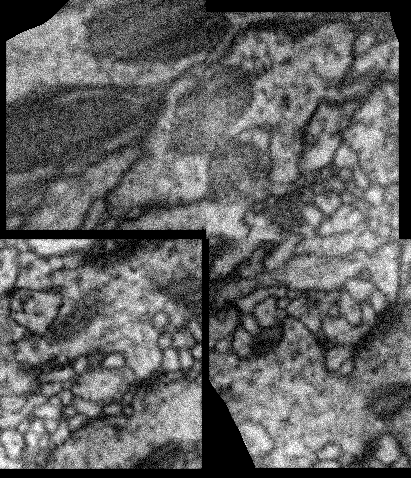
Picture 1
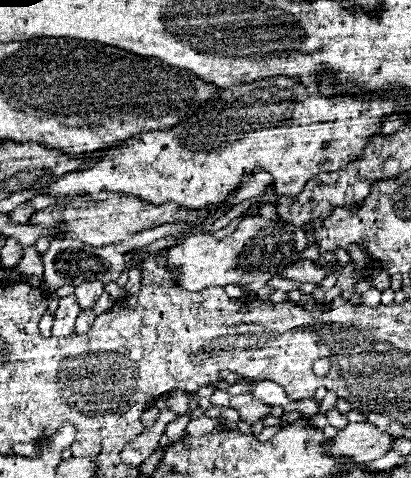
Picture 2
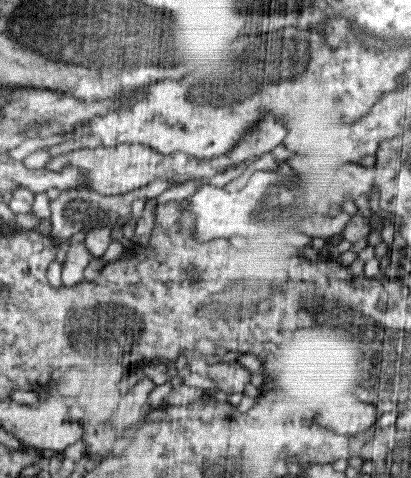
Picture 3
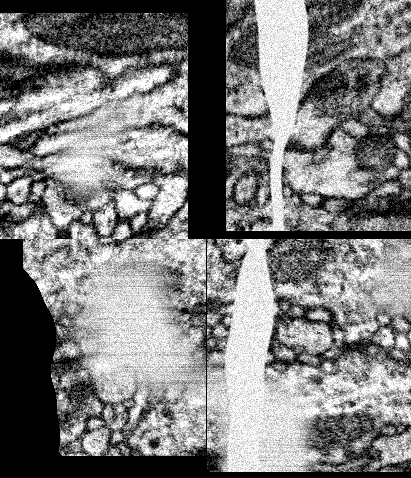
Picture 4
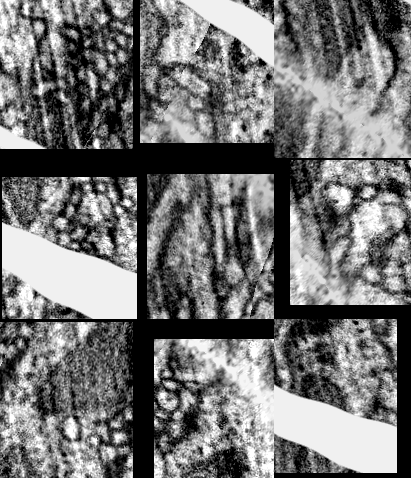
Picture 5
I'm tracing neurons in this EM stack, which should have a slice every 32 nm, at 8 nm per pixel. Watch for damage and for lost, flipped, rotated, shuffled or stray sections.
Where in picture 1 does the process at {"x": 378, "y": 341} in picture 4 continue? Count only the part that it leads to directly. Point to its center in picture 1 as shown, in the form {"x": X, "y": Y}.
{"x": 170, "y": 363}

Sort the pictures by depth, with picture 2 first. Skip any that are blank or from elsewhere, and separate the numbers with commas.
2, 3, 5, 4, 1

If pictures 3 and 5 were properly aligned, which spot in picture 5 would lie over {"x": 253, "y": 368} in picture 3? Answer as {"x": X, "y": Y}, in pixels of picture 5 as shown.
{"x": 92, "y": 187}

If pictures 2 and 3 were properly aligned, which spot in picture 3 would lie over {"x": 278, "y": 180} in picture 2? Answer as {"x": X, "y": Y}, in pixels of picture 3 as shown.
{"x": 289, "y": 134}

